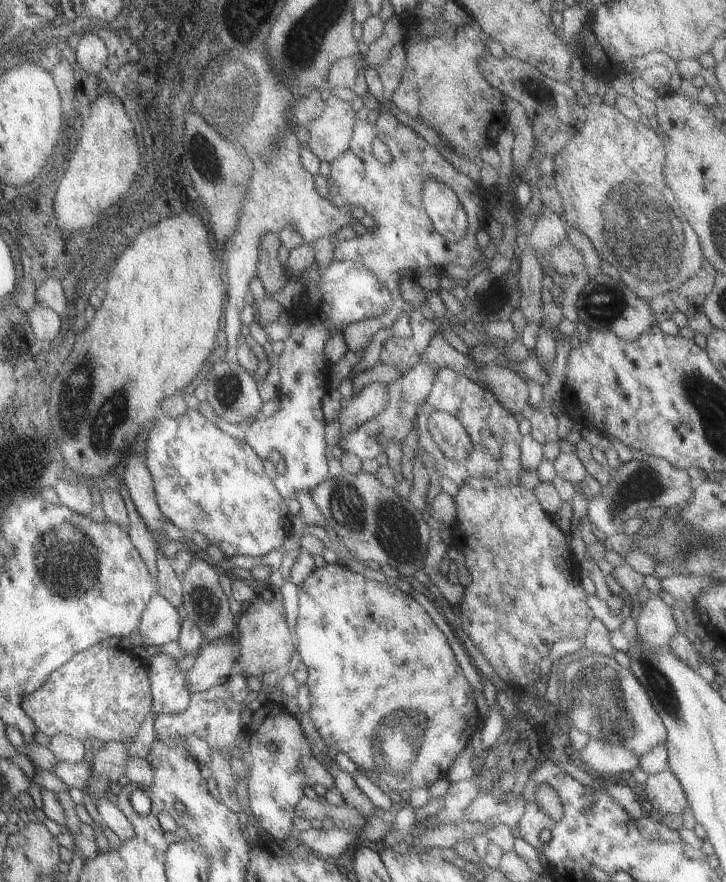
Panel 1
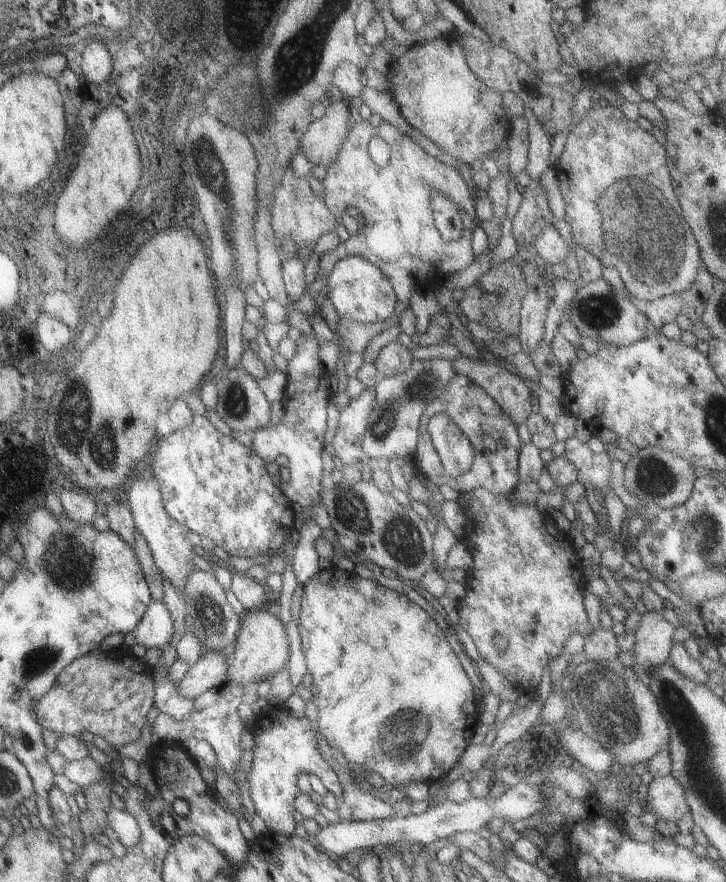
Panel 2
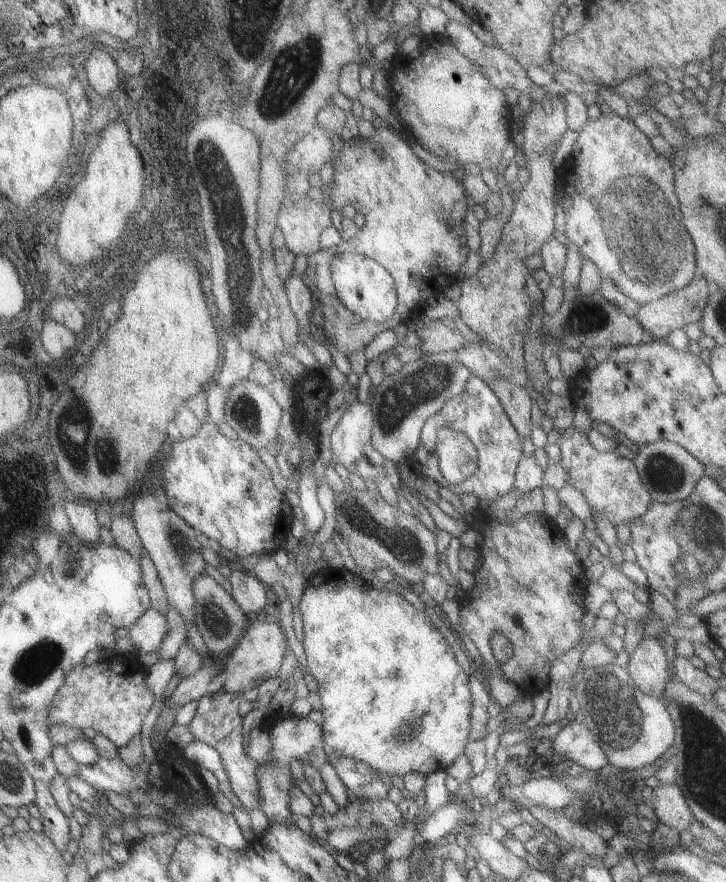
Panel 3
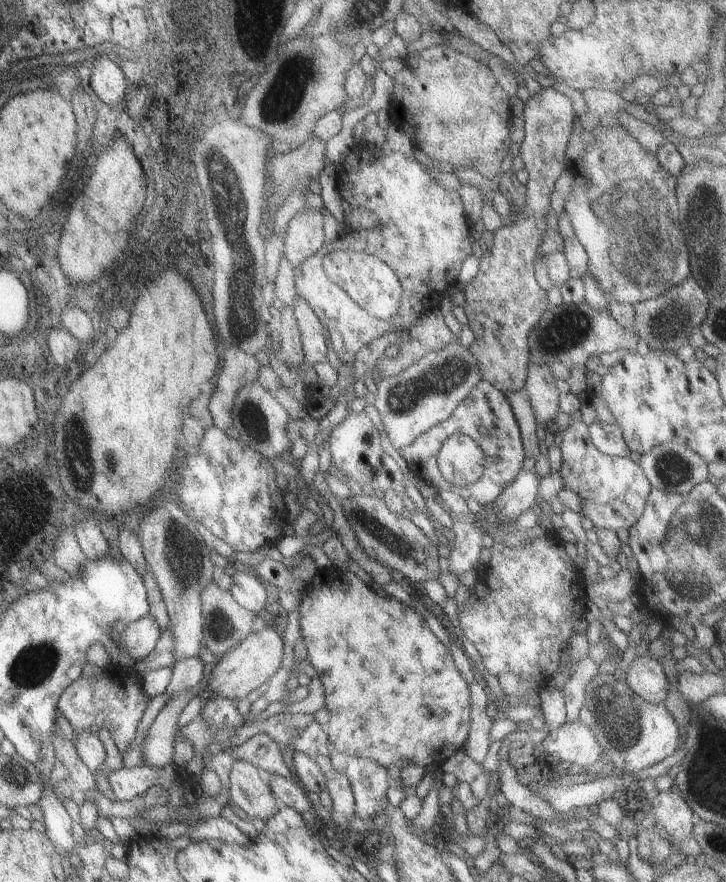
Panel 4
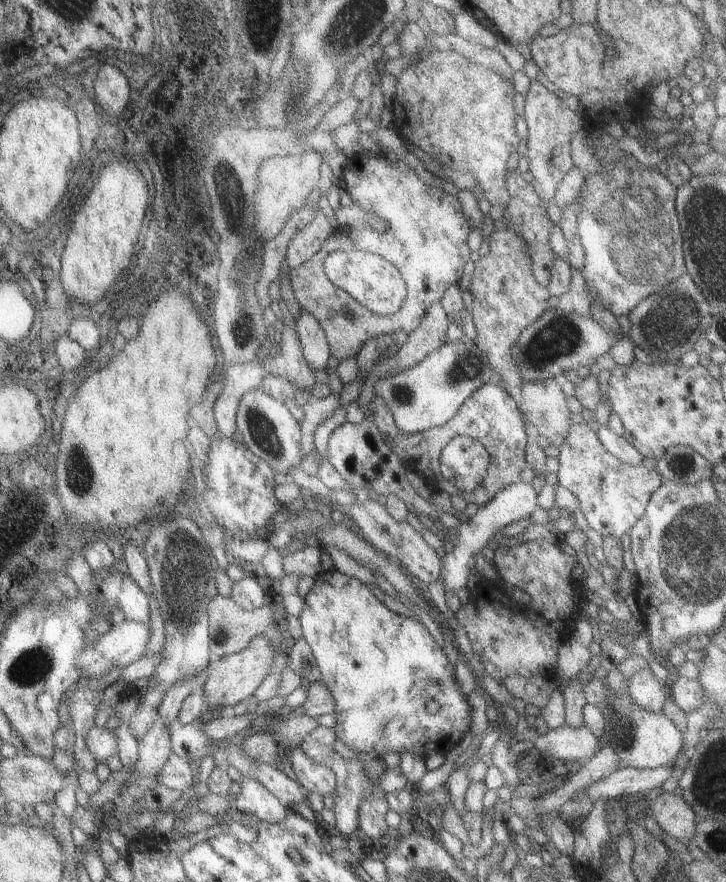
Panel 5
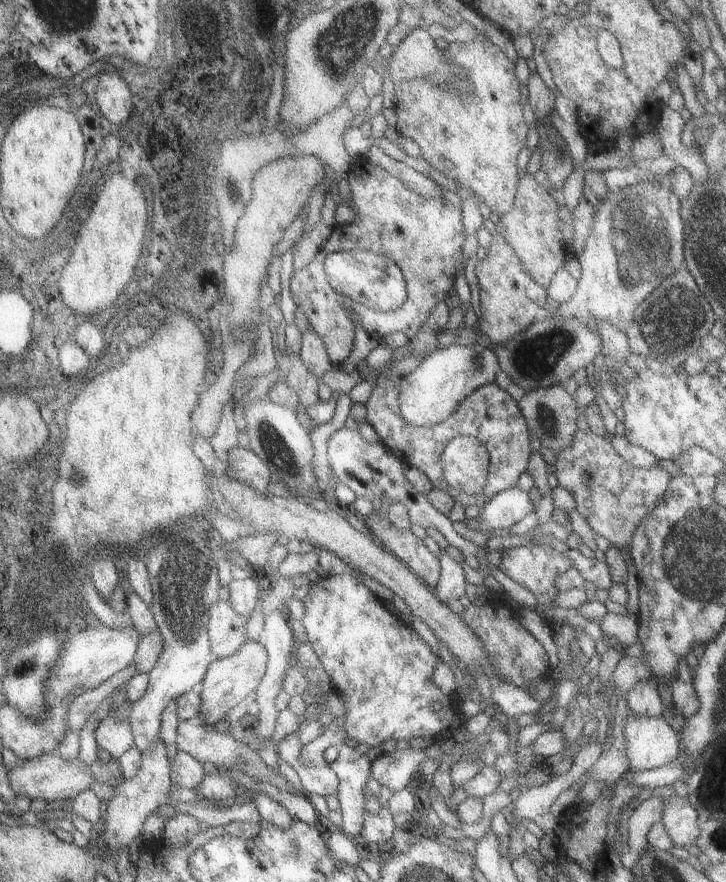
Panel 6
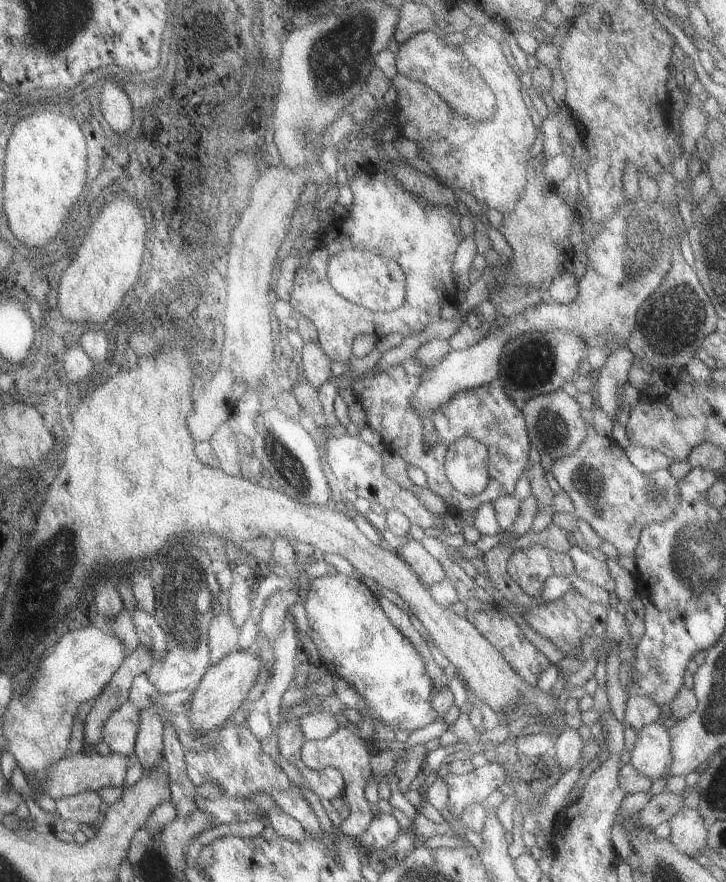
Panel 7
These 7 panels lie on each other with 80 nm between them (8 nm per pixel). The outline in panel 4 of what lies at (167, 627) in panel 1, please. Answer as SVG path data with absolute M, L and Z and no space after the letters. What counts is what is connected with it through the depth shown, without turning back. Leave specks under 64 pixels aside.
M147 614L124 626L116 647L136 661L151 652L159 637L158 624Z

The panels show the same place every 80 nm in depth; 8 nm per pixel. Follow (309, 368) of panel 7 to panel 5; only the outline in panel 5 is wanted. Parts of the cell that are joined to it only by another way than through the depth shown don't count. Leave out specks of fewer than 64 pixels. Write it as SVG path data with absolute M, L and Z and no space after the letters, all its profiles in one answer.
M300 310L299 320L294 323L303 360L312 370L325 369L329 360L328 344L317 321L310 314Z

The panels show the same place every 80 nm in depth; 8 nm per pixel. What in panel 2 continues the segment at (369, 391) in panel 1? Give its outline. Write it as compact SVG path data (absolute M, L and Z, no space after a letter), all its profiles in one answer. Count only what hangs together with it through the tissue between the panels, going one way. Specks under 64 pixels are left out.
M364 388L357 398L352 398L345 407L339 409L337 428L328 448L343 465L351 464L359 471L365 464L375 462L375 458L366 457L359 446L375 402L377 402L377 389Z

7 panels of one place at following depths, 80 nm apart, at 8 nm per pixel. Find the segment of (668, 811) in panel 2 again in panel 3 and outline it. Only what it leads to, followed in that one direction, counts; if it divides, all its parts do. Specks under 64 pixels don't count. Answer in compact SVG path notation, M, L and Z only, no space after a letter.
M674 782L659 783L652 788L647 801L658 823L672 828L677 834L687 829L689 823L694 820L679 787Z

